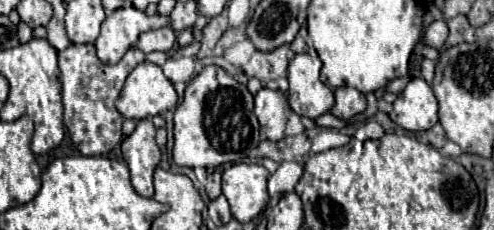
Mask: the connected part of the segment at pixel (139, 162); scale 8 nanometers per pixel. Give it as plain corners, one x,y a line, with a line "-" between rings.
146,118
136,124
136,130
122,140
122,158
130,168
134,190
150,198
154,194
152,174
160,162
160,148
156,146
156,128

